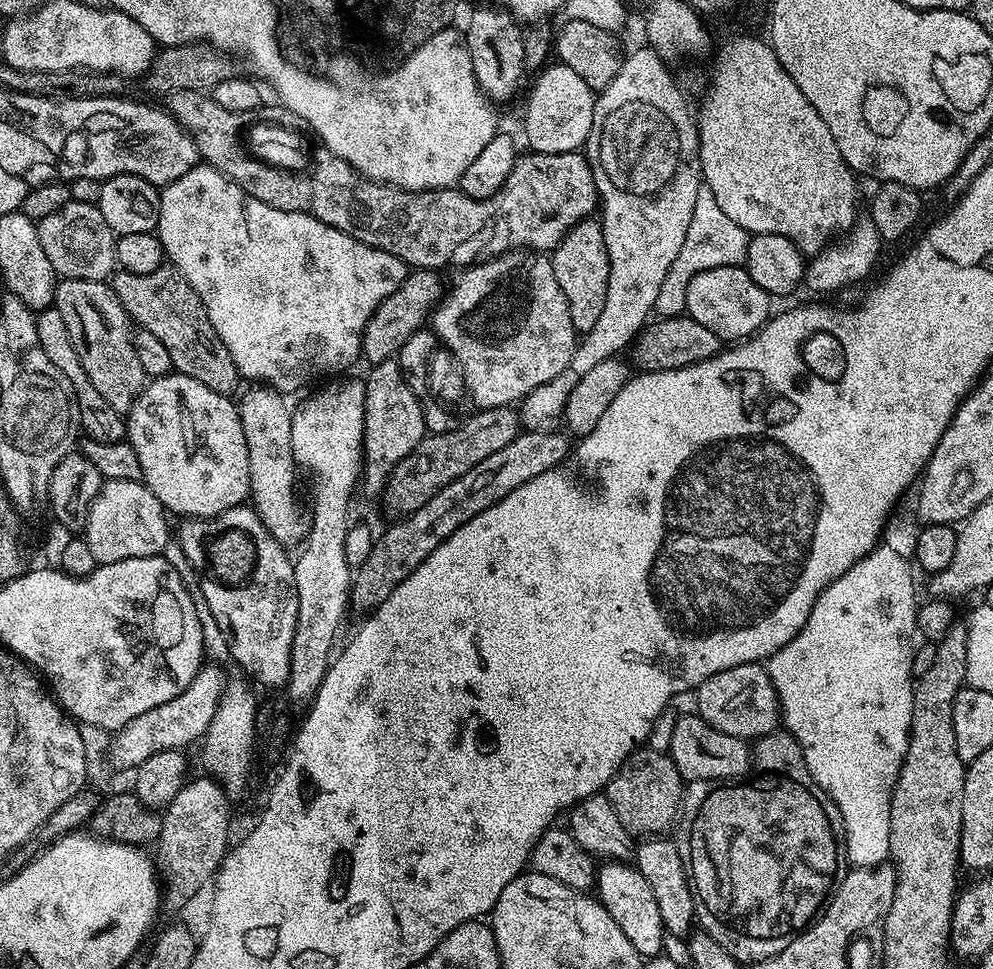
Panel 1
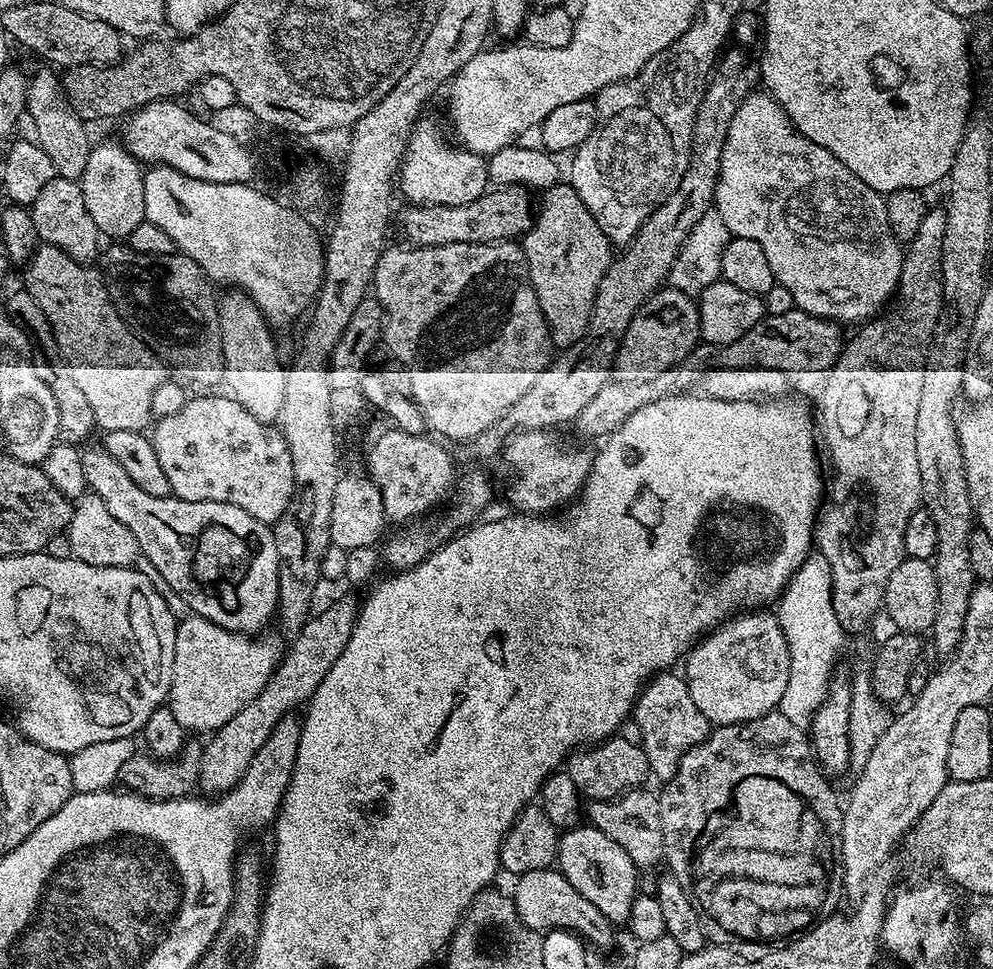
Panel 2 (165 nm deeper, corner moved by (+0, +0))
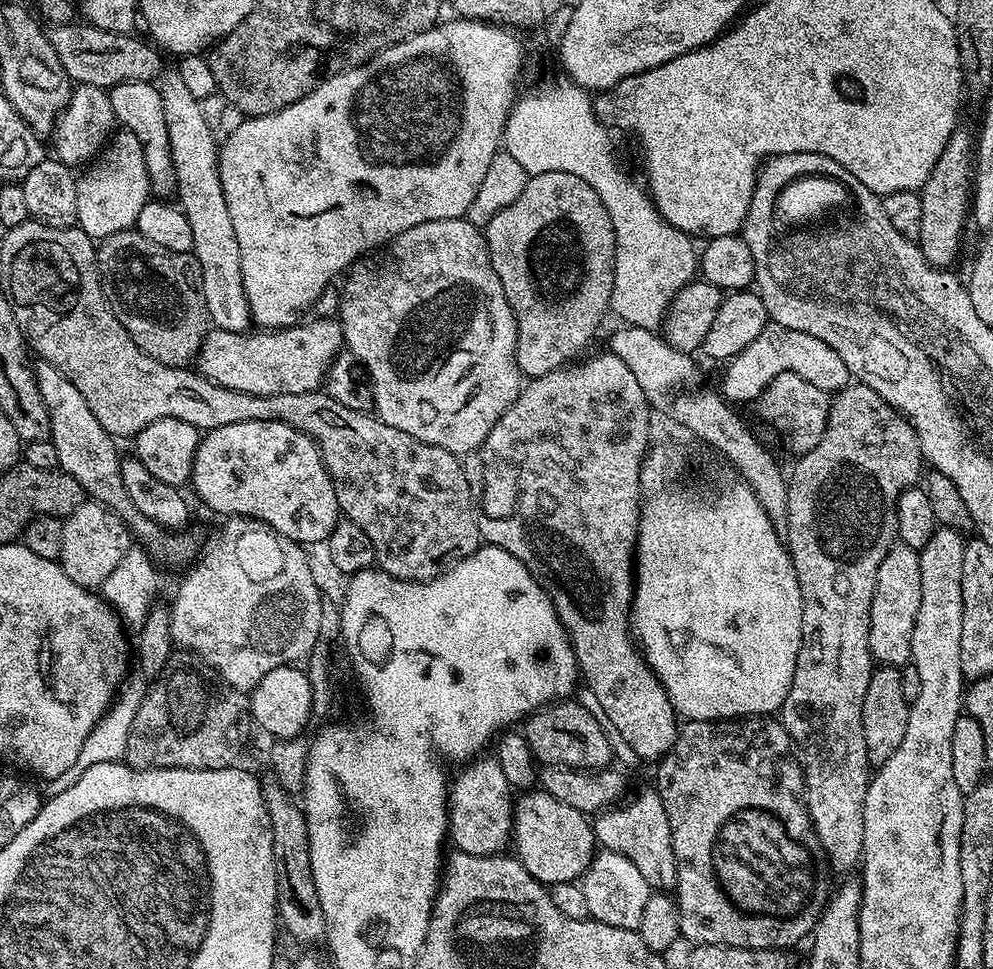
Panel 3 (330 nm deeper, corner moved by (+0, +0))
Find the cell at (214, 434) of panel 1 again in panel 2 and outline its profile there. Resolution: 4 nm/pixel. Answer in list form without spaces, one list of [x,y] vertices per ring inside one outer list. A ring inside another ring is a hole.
[[[200,395],[204,396],[189,398],[178,414],[159,417],[155,421],[156,429],[154,424],[150,432],[154,454],[158,454],[158,462],[170,481],[171,495],[186,502],[230,502],[230,506],[242,506],[246,514],[254,514],[258,522],[274,525],[290,506],[297,490],[287,438],[276,424],[264,424],[254,418],[254,414],[250,414],[250,410],[243,408],[231,395]]]

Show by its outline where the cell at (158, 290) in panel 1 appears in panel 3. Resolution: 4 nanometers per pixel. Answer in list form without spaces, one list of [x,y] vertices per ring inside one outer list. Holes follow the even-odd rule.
[[[129,230],[127,232],[119,232],[118,234],[110,234],[105,240],[99,241],[96,249],[96,269],[100,272],[100,284],[104,288],[104,296],[108,299],[108,305],[114,310],[118,322],[122,322],[122,326],[131,334],[136,345],[139,346],[147,356],[171,368],[187,365],[189,362],[197,359],[197,352],[203,344],[204,337],[209,332],[210,321],[208,319],[208,311],[206,310],[206,298],[202,294],[202,270],[198,266],[196,257],[193,256],[191,252],[165,250],[162,246],[158,246],[154,242],[149,242],[147,238],[142,238],[140,232]]]

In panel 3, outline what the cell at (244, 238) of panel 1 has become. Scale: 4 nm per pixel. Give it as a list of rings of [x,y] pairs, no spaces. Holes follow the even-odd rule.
[[[122,82],[107,89],[107,94],[110,106],[114,106],[117,125],[132,132],[134,138],[138,138],[138,143],[142,145],[142,158],[146,158],[146,174],[151,191],[160,198],[171,197],[176,186],[176,175],[170,154],[168,123],[159,87],[152,82]]]

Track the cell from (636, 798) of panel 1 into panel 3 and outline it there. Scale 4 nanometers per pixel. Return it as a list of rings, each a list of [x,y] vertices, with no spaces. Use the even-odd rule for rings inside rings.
[[[565,698],[539,708],[523,721],[522,735],[528,741],[533,757],[541,765],[599,770],[613,763],[612,744],[608,741],[609,733],[598,719],[597,713],[591,707],[589,708],[579,704],[576,698]]]

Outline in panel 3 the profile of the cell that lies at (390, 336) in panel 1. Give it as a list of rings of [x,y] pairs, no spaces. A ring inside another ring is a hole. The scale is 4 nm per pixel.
[[[318,318],[288,328],[240,333],[209,329],[197,352],[196,368],[215,384],[250,394],[302,394],[317,391],[328,368],[344,346],[344,332],[337,319]]]

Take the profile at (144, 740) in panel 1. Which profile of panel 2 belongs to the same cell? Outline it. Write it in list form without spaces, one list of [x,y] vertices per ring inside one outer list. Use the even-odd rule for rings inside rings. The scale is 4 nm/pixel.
[[[191,614],[185,615],[176,625],[176,641],[174,642],[174,674],[172,675],[172,685],[168,691],[167,703],[170,705],[174,714],[174,718],[178,720],[181,726],[189,733],[192,732],[206,732],[205,734],[213,734],[218,731],[222,726],[225,726],[226,722],[229,722],[230,718],[238,714],[243,707],[249,706],[250,702],[254,700],[267,686],[268,679],[271,678],[272,672],[275,671],[276,665],[282,656],[282,644],[281,637],[274,634],[274,636],[268,636],[269,634],[261,635],[257,638],[255,635],[242,632],[231,632],[226,630],[222,626],[218,626],[214,622],[210,622],[206,618],[201,616],[193,616]]]

